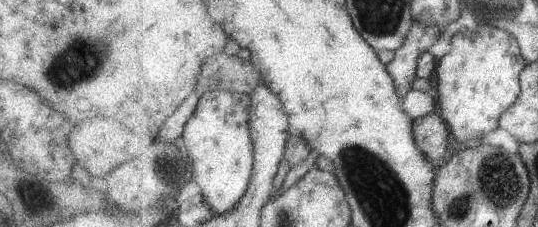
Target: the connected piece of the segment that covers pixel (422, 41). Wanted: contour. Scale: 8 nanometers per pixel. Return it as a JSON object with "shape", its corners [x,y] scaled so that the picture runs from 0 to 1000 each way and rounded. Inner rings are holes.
{"shape":[[[770,88],[753,189],[732,225],[732,260],[719,282],[719,313],[730,335],[747,432],[768,396],[773,344],[773,278],[788,225],[797,220],[814,185],[810,128],[786,97]]]}

